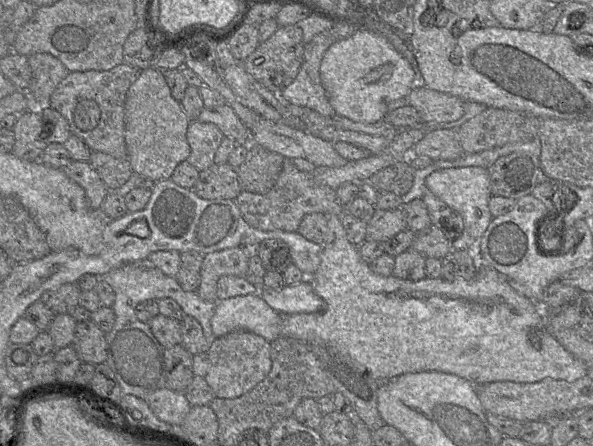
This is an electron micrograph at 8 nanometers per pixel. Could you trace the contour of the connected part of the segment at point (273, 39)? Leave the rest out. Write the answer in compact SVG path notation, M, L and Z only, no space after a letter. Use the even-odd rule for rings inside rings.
M297 24L280 26L266 41L259 43L256 50L241 64L250 76L252 76L267 89L275 93L281 93L282 90L289 86L296 78L303 62L304 48L305 43L303 40L303 31Z

